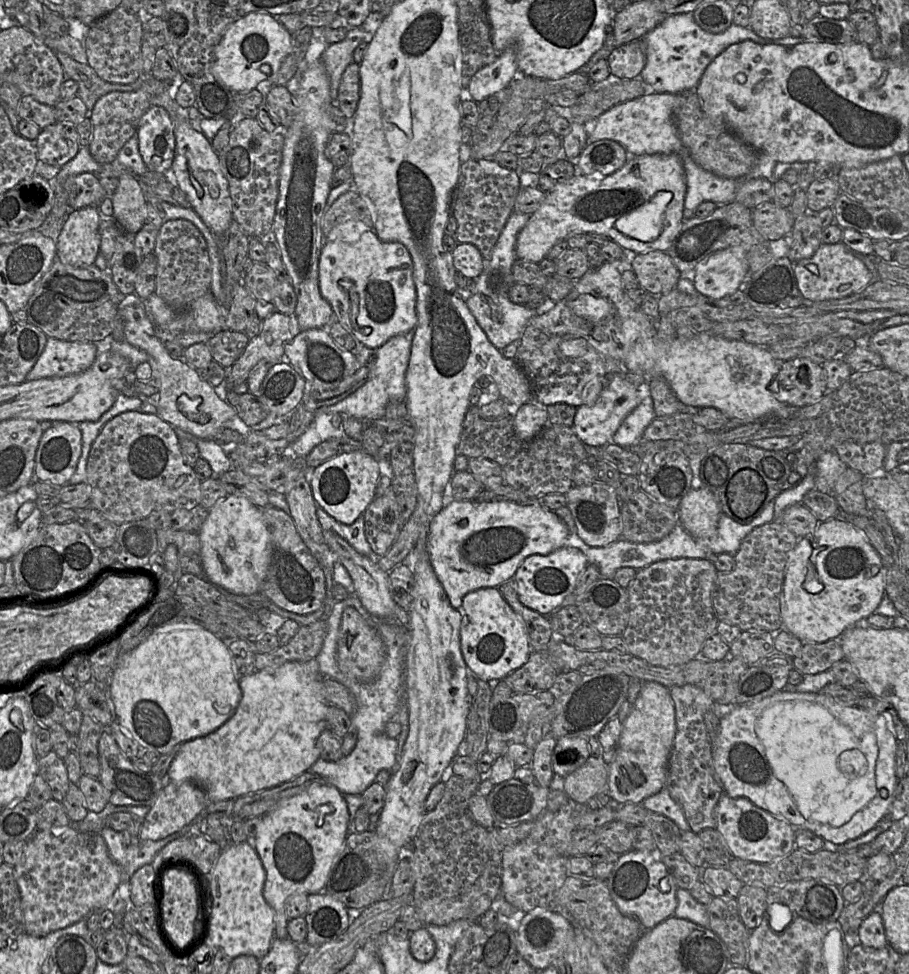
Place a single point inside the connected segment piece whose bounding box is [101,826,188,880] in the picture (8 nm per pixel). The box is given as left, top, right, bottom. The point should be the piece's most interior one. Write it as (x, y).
(130, 858)

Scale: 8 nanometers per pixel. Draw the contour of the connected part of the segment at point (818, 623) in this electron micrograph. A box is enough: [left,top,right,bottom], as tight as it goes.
[781,516,887,644]

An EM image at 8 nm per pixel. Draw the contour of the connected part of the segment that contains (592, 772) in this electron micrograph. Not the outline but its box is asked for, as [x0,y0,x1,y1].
[561,757,608,804]

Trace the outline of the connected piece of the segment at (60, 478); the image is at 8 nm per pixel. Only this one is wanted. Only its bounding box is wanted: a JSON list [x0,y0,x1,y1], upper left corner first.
[34,422,82,487]

